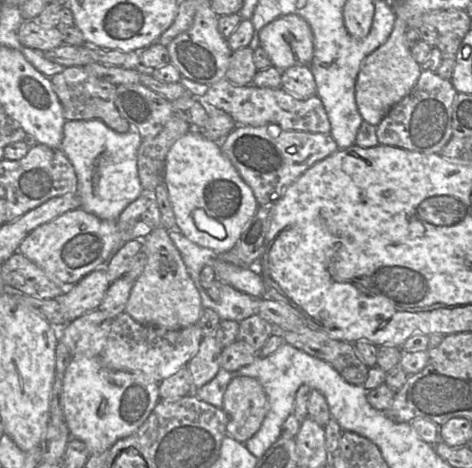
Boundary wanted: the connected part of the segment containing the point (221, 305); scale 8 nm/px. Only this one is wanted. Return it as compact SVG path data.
M223 284L218 301L212 300L202 287L197 288L203 308L213 309L221 320L240 322L257 314L258 299L243 293L229 284Z

